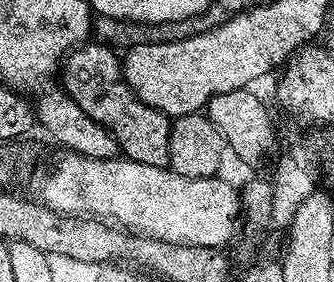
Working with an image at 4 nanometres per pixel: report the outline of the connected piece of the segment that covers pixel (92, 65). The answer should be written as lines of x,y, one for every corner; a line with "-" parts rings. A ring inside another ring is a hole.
87,43
67,53
60,66
60,84
84,115
96,119
113,135
125,160
161,169
169,166
171,118
156,111
156,107
148,107
130,90
122,74
122,57
113,48
103,43

